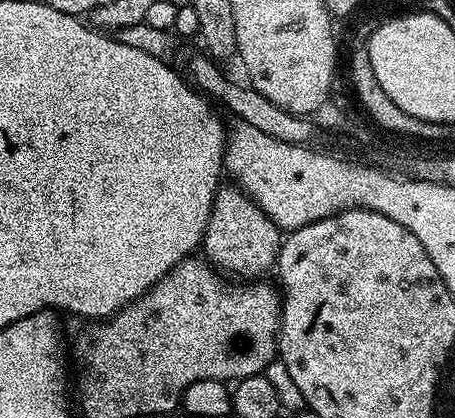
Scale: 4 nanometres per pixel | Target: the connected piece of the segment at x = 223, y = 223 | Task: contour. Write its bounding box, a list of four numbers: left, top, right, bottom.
[200,185,283,280]

